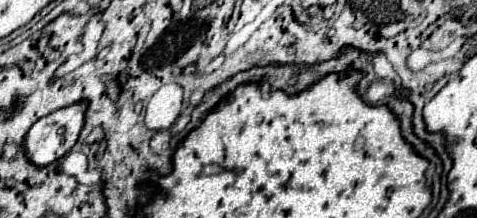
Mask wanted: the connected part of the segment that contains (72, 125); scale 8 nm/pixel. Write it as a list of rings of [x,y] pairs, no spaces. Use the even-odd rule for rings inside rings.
[[[78,101],[40,117],[26,133],[26,157],[38,167],[50,165],[64,157],[78,141],[78,135],[84,127],[86,109],[88,101]]]

